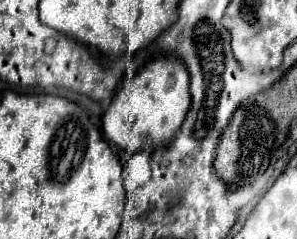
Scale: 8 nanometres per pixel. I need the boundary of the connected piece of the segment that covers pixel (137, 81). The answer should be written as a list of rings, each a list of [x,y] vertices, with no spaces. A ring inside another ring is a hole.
[[[167,54],[146,64],[133,77],[124,78],[120,91],[102,115],[104,137],[122,149],[136,153],[142,149],[156,151],[166,147],[180,129],[190,109],[190,75],[186,65]]]

